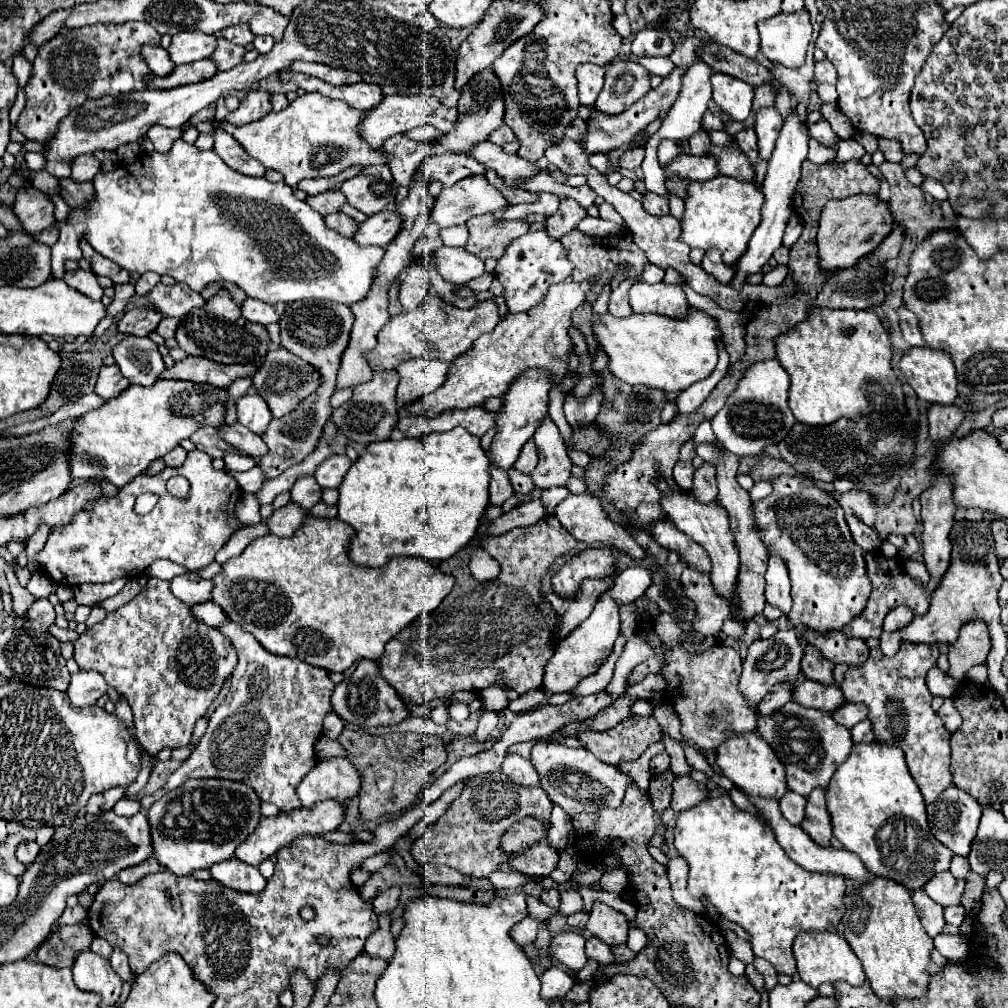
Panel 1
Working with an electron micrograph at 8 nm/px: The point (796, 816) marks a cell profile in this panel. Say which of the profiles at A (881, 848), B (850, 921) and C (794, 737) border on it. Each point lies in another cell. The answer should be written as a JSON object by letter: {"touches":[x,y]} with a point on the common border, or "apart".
{"A":"apart","B":"apart","C":{"touches":[797,793]}}

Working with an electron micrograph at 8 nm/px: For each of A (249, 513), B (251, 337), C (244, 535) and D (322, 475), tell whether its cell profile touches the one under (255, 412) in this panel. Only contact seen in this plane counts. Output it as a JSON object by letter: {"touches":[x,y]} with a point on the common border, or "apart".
{"A":"apart","B":"apart","C":"apart","D":"apart"}

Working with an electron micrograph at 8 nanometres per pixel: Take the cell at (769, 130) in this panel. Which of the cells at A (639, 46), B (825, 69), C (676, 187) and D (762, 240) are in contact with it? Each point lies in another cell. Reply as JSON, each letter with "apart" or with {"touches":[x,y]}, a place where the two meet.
{"A":"apart","B":"apart","C":"apart","D":{"touches":[775,141]}}

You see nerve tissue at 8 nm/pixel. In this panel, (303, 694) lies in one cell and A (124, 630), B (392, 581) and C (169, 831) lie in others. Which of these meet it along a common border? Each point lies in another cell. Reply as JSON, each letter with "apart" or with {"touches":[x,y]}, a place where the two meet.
{"A":{"touches":[233,646]},"B":{"touches":[274,652]},"C":{"touches":[221,778]}}

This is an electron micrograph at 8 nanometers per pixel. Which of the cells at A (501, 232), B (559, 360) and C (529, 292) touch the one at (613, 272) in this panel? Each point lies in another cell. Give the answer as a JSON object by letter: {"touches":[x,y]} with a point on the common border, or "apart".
{"A":"apart","B":{"touches":[584,280]},"C":{"touches":[567,256]}}

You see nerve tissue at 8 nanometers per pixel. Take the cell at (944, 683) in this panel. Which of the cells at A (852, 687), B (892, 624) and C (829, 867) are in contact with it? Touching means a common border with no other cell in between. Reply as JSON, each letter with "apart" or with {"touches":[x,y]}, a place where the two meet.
{"A":{"touches":[926,681]},"B":"apart","C":"apart"}

